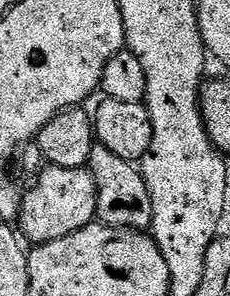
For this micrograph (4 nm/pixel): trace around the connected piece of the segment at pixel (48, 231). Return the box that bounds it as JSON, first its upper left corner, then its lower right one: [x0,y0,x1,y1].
[18,166,96,245]

